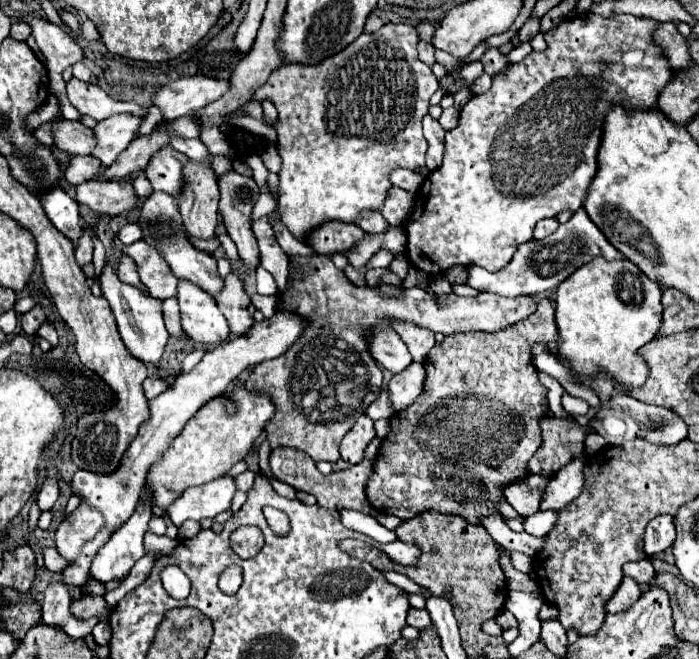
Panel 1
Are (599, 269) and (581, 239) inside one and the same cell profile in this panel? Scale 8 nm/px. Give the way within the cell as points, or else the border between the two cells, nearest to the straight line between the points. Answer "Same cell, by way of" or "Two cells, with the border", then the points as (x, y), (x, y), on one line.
Two cells, with the border (555, 290), (575, 271), (592, 263), (593, 259), (605, 258), (608, 262), (615, 262), (616, 260), (625, 260), (626, 258)

